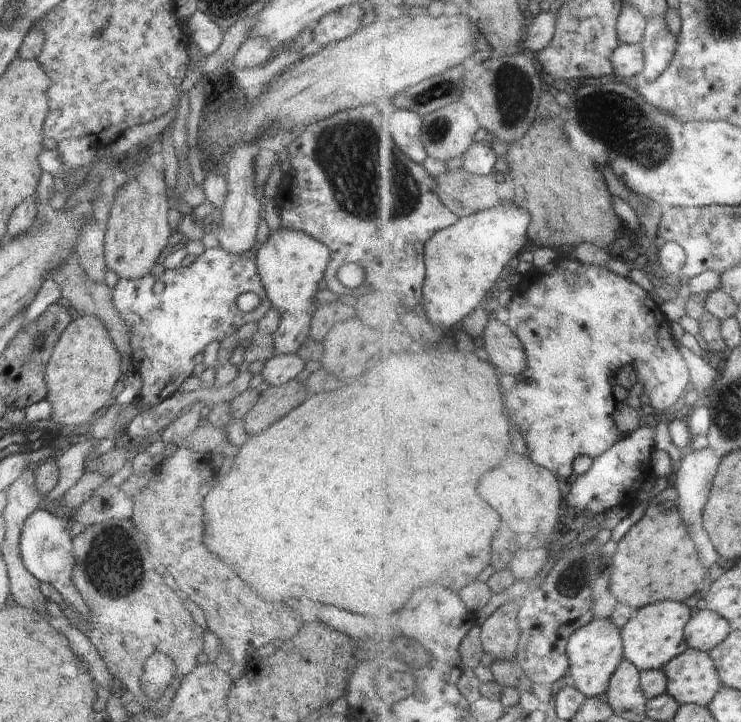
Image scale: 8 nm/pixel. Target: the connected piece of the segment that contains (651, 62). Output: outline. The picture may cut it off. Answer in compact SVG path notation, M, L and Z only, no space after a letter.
M647 18L649 24L646 27L645 38L640 43L645 50L646 68L641 75L641 78L646 78L648 82L654 82L659 79L672 66L677 55L679 40L670 32L664 19Z

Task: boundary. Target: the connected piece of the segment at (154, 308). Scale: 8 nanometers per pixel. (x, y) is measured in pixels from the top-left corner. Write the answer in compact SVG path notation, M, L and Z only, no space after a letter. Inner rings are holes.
M220 246L207 247L188 266L166 269L161 275L120 279L112 288L114 306L131 334L130 368L140 375L142 381L136 398L140 411L155 407L178 391L180 384L192 374L194 356L208 344L221 343L248 322L259 323L274 308L259 279L255 252L254 248L233 253ZM158 280L164 284L164 290L154 294L152 286ZM246 292L254 292L260 298L260 306L253 311L241 311L236 305L236 298Z

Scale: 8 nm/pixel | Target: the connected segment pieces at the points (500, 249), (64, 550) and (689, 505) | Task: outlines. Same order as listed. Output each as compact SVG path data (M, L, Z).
M500 202L494 208L480 212L480 214L468 215L461 218L456 226L442 229L429 240L425 259L428 264L428 278L426 284L426 308L428 316L442 324L442 326L460 326L468 314L472 314L482 303L488 302L489 296L495 291L496 282L510 264L514 256L518 256L526 242L528 242L528 230L532 224L532 214L526 208L516 206L514 202Z
M36 509L22 527L20 535L21 559L32 576L35 576L42 584L49 584L71 604L72 610L81 615L82 623L89 624L89 610L73 583L73 570L75 567L75 554L72 538L69 535L68 519L62 519L46 512L44 509Z
M712 447L701 451L687 451L672 478L672 482L677 486L679 492L682 492L682 514L686 516L686 524L690 524L690 530L694 532L694 540L698 544L698 550L700 550L700 556L702 556L702 562L706 564L706 568L712 568L720 560L720 552L716 550L708 530L704 528L704 508L710 500L714 480L718 476L718 470L721 470L724 460L725 454L719 453Z

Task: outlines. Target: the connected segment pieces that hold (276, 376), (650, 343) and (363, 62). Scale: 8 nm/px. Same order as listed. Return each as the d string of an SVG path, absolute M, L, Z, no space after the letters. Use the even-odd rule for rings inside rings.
M296 353L278 354L265 361L261 375L265 385L281 385L289 380L304 376L305 360Z
M558 259L556 262L541 267L536 272L529 273L526 278L519 284L517 290L512 296L509 304L510 320L509 325L512 330L520 337L520 340L524 343L528 358L527 369L522 373L520 383L514 385L514 390L508 392L508 404L510 404L510 416L514 420L514 424L520 424L522 428L518 428L526 442L528 442L528 452L530 456L534 456L534 460L538 460L538 464L550 468L552 472L558 472L560 478L568 480L570 474L574 474L574 462L580 458L580 456L592 456L592 458L598 458L608 452L611 448L621 443L627 435L620 428L620 424L616 424L616 394L614 394L614 384L616 384L616 376L618 372L631 364L638 372L638 378L643 382L646 387L647 394L652 398L655 406L658 406L658 410L667 412L674 407L680 407L682 399L686 396L688 386L690 382L693 382L692 373L689 369L689 364L686 362L682 351L678 344L678 338L675 335L673 329L674 322L665 313L661 304L658 304L653 298L653 294L648 292L632 281L630 277L623 277L616 275L598 265L584 264L582 261L563 260Z
M474 12L470 15L460 14L460 16L440 16L440 18L434 18L434 16L428 16L428 14L422 14L422 16L404 16L404 18L397 18L396 20L378 20L375 19L372 24L361 26L352 36L346 37L345 39L339 40L335 43L327 44L323 48L317 48L314 50L314 53L306 56L303 60L296 62L293 66L285 69L284 72L275 77L272 80L272 84L269 88L264 92L260 92L260 99L255 101L251 99L247 103L245 108L237 108L233 107L230 102L224 102L227 104L228 109L225 111L217 111L212 115L203 116L202 124L200 126L199 132L199 140L198 143L202 143L202 147L205 149L205 155L210 155L215 161L219 164L222 162L219 161L220 154L224 152L225 154L229 151L230 147L233 147L238 141L243 141L246 139L250 139L253 141L257 139L262 133L269 131L270 129L276 129L278 132L280 130L290 130L294 128L298 128L299 130L303 130L310 123L316 122L317 120L326 118L327 116L332 116L335 112L340 112L346 109L353 109L360 105L368 105L378 104L378 100L382 100L382 98L394 98L398 92L404 92L407 90L408 86L414 86L414 84L420 84L426 78L432 78L432 76L436 76L436 74L442 74L442 72L446 72L446 70L450 70L452 66L460 66L460 64L464 64L464 62L468 62L470 58L474 58L476 56L476 52L485 49L485 46L488 44L487 36L483 32L483 28L481 27L480 16Z

